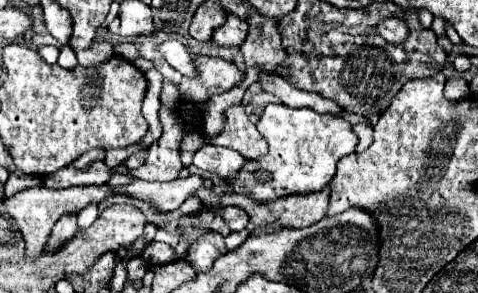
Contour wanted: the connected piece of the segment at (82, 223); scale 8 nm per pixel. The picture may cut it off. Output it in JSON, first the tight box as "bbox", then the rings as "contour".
{"bbox":[79,203,99,229],"contour":[[[89,203],[89,207],[85,207],[79,215],[79,229],[85,229],[87,225],[91,225],[99,215],[99,203]]]}

